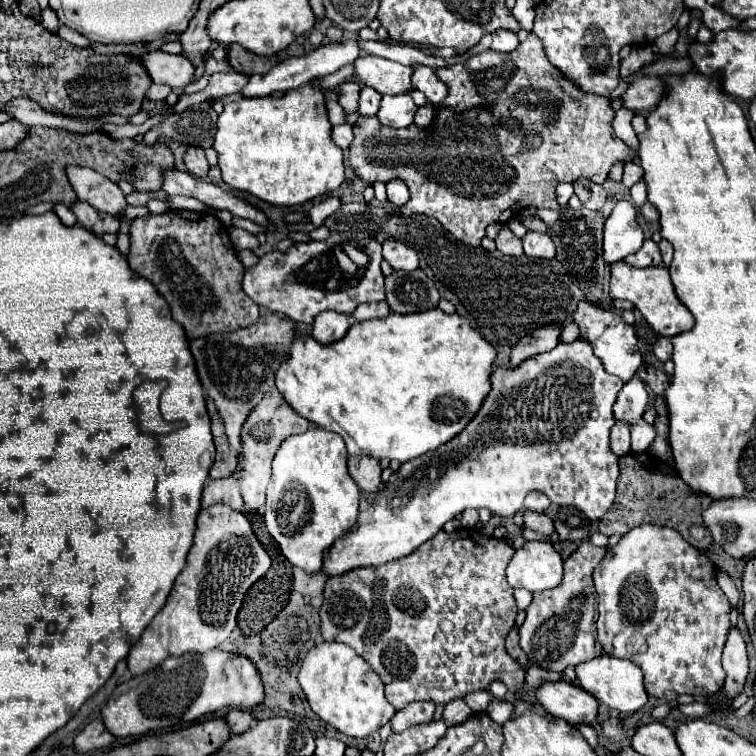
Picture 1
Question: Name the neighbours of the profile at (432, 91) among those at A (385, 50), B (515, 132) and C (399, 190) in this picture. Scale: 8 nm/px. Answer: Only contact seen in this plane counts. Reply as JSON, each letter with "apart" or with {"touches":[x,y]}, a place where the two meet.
{"A":{"touches":[428,65]},"B":{"touches":[445,86]},"C":"apart"}

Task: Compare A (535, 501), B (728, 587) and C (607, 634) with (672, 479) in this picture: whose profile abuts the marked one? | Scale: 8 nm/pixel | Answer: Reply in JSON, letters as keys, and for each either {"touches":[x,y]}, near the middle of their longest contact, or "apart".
{"A":"apart","B":"apart","C":{"touches":[663,526]}}

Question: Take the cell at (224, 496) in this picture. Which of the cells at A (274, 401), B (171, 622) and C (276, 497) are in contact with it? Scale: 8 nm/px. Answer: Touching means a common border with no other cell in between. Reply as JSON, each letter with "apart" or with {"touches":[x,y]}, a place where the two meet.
{"A":{"touches":[240,490]},"B":{"touches":[225,504]},"C":"apart"}

